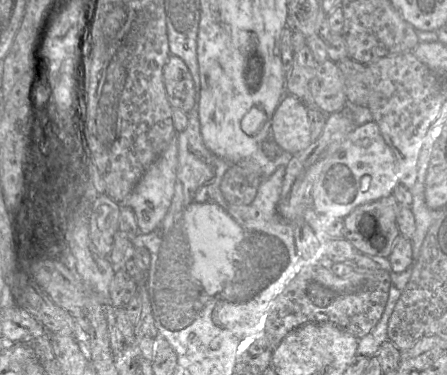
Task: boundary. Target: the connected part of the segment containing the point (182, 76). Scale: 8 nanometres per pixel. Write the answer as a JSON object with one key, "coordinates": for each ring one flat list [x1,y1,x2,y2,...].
{"coordinates":[[170,54,163,67,163,80,172,108,188,114,195,105,196,92,191,73,184,61]]}

